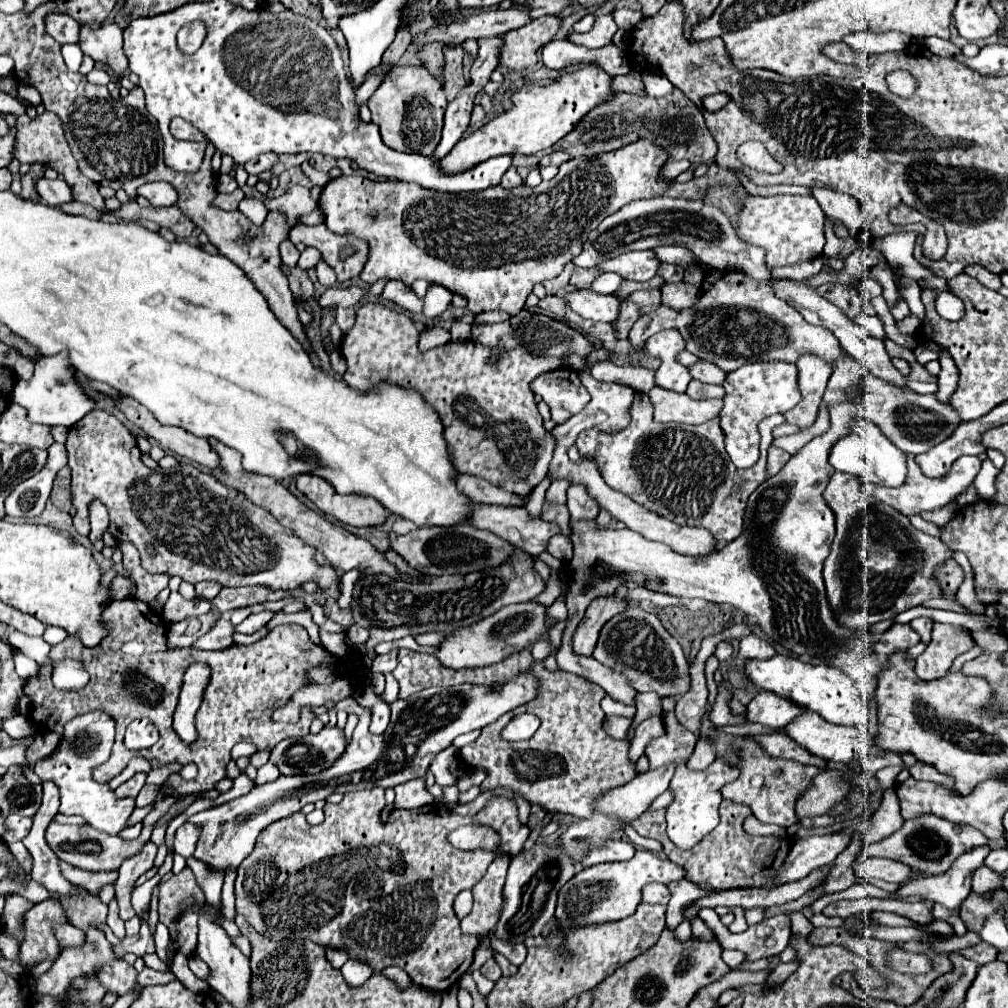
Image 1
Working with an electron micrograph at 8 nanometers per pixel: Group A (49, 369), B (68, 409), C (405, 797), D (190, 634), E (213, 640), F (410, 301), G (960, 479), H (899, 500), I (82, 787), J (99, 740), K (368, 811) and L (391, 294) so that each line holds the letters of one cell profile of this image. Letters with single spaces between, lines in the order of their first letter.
A B
C
D
E
F L
G H
I J
K

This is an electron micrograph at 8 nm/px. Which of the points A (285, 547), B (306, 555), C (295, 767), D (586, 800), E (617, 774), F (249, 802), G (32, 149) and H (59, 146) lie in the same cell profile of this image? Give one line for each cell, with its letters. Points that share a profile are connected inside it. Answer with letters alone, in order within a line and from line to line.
A B
C
D E
F
G H

